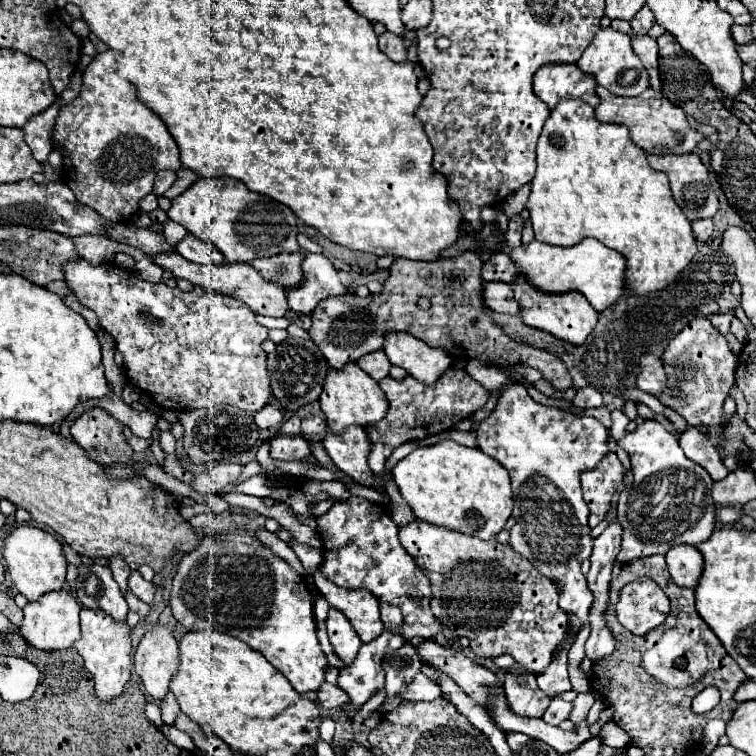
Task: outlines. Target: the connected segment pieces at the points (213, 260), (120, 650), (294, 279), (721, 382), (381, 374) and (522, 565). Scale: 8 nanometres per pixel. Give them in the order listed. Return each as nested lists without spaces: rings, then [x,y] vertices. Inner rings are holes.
[[[187,234],[181,242],[177,242],[175,250],[183,258],[187,258],[191,262],[197,262],[197,264],[223,264],[223,254],[213,244],[197,240],[191,234]]]
[[[81,610],[81,638],[73,648],[83,656],[85,668],[93,674],[95,694],[99,700],[107,702],[117,698],[131,676],[131,638],[129,626],[111,620],[103,610]]]
[[[277,254],[271,258],[263,258],[263,260],[251,260],[251,264],[255,268],[259,268],[259,272],[263,272],[263,276],[267,276],[267,280],[279,280],[281,284],[285,284],[285,288],[293,288],[295,284],[299,284],[301,276],[301,254]]]
[[[707,316],[693,318],[667,346],[663,354],[663,366],[667,378],[671,380],[671,388],[679,388],[683,392],[681,404],[677,404],[677,396],[663,396],[663,404],[677,410],[689,426],[709,426],[711,440],[717,444],[721,440],[719,426],[725,422],[723,402],[729,394],[731,384],[735,382],[737,356],[729,350],[727,340],[719,334]]]
[[[383,350],[381,352],[371,352],[371,354],[363,356],[363,358],[359,358],[357,364],[369,376],[373,376],[373,380],[377,380],[377,382],[383,380],[383,378],[387,378],[389,370],[391,370],[391,362],[389,362],[389,358],[387,358],[387,354]]]
[[[413,520],[399,528],[399,540],[415,558],[417,566],[429,576],[433,584],[431,610],[451,630],[453,638],[467,636],[471,650],[483,658],[511,654],[521,666],[535,674],[541,674],[547,668],[553,650],[561,644],[569,626],[569,614],[559,608],[557,586],[551,578],[543,576],[529,560],[523,560],[523,556],[511,550],[509,544],[499,544],[495,538],[485,542],[481,538],[471,538],[435,524]]]

